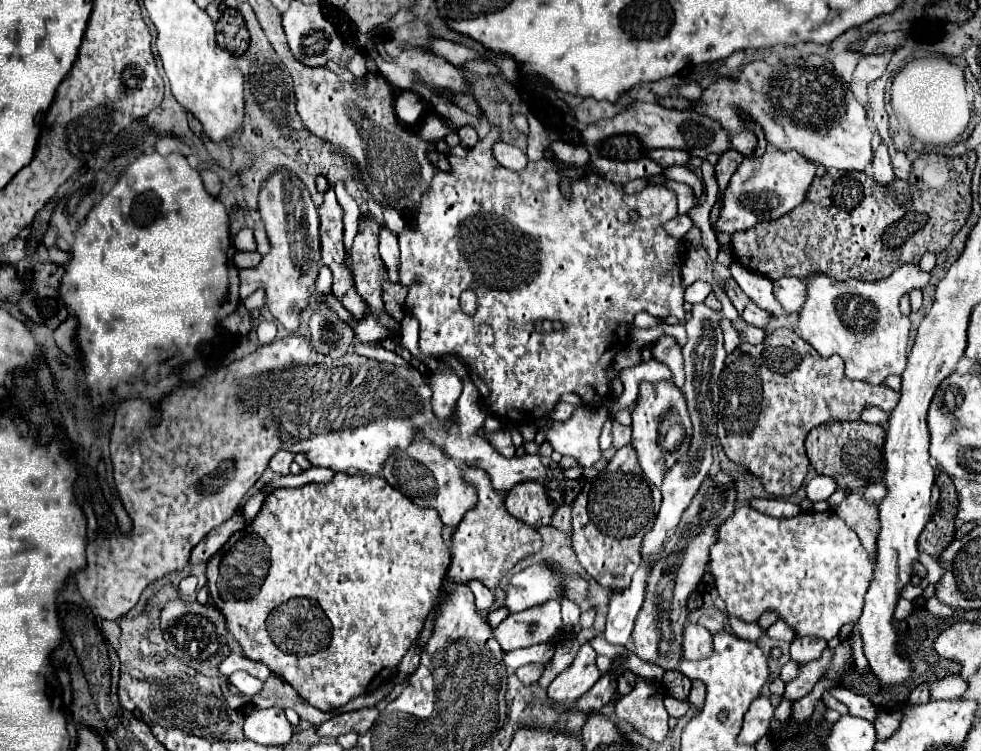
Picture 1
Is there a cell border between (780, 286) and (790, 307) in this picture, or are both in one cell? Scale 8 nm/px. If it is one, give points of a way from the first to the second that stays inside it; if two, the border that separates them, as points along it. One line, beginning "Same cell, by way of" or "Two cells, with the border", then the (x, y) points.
Same cell, by way of (789, 292)

